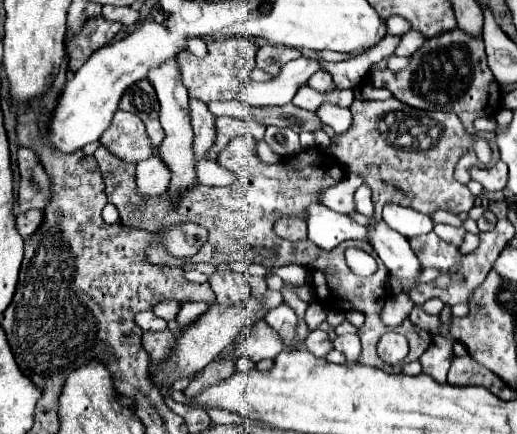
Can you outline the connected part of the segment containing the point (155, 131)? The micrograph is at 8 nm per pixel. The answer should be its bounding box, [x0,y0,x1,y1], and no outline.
[119,79,165,145]

